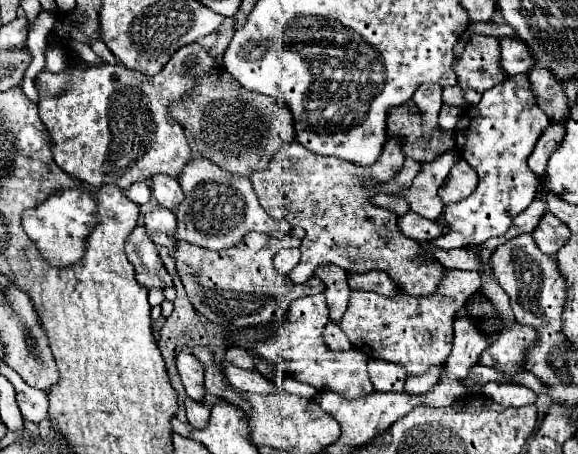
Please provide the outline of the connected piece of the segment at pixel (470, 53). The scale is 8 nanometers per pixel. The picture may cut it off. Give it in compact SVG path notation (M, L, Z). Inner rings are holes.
M474 34L470 42L466 42L462 56L452 62L452 70L456 72L458 86L468 106L476 106L488 88L504 82L506 74L498 68L498 54L500 44L496 38Z

